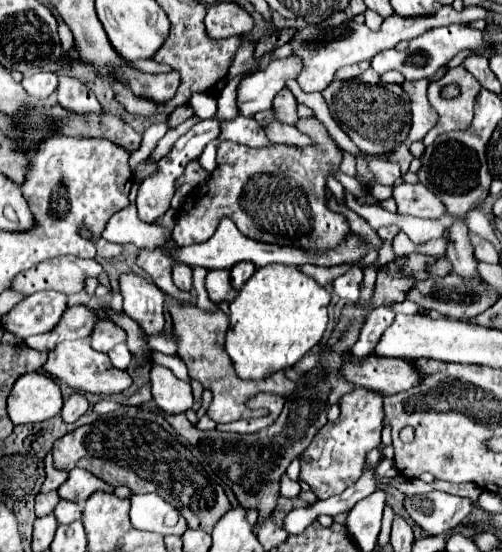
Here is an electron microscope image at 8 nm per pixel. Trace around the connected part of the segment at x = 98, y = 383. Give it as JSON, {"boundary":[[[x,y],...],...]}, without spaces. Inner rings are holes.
{"boundary":[[[82,338],[82,340],[66,342],[64,346],[56,346],[48,354],[48,360],[42,366],[42,370],[52,374],[60,382],[66,382],[68,386],[72,386],[78,392],[90,392],[90,394],[100,394],[100,396],[122,394],[132,384],[132,378],[130,378],[130,374],[126,370],[114,368],[108,354],[98,352],[98,350],[94,350],[90,346],[90,338]]]}

